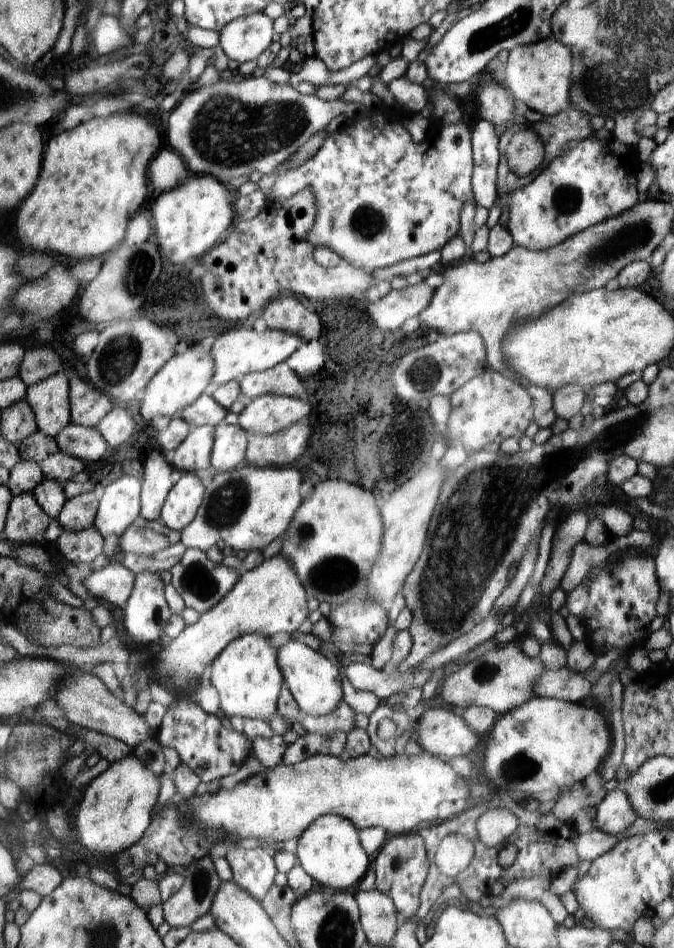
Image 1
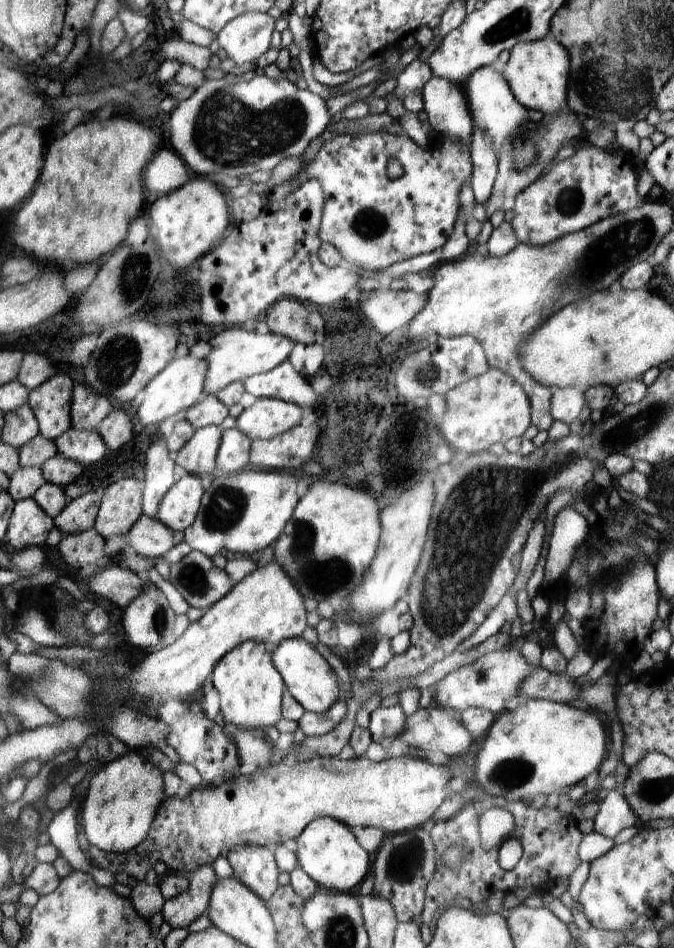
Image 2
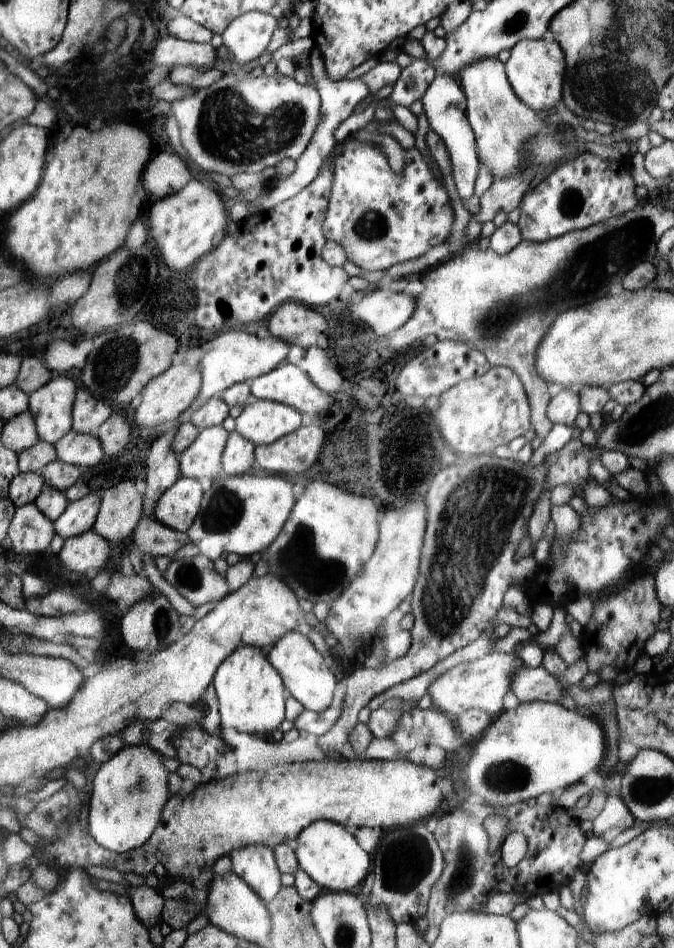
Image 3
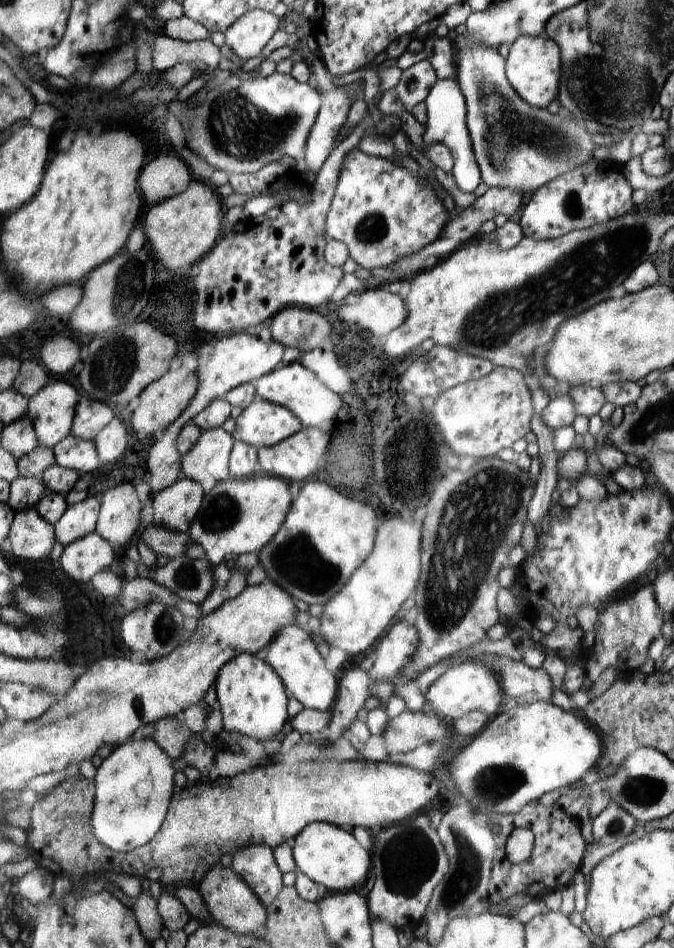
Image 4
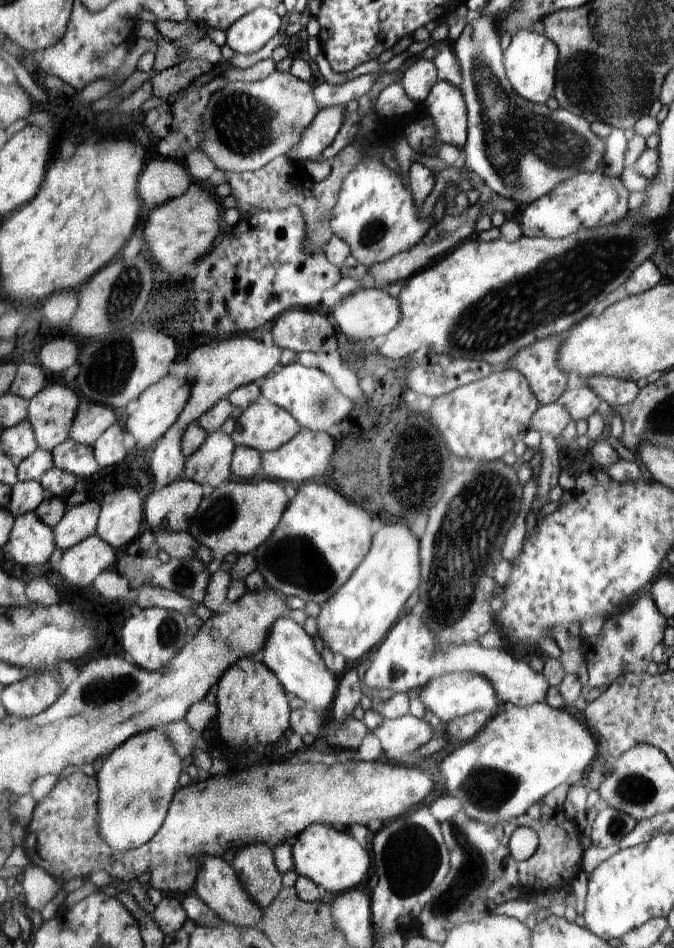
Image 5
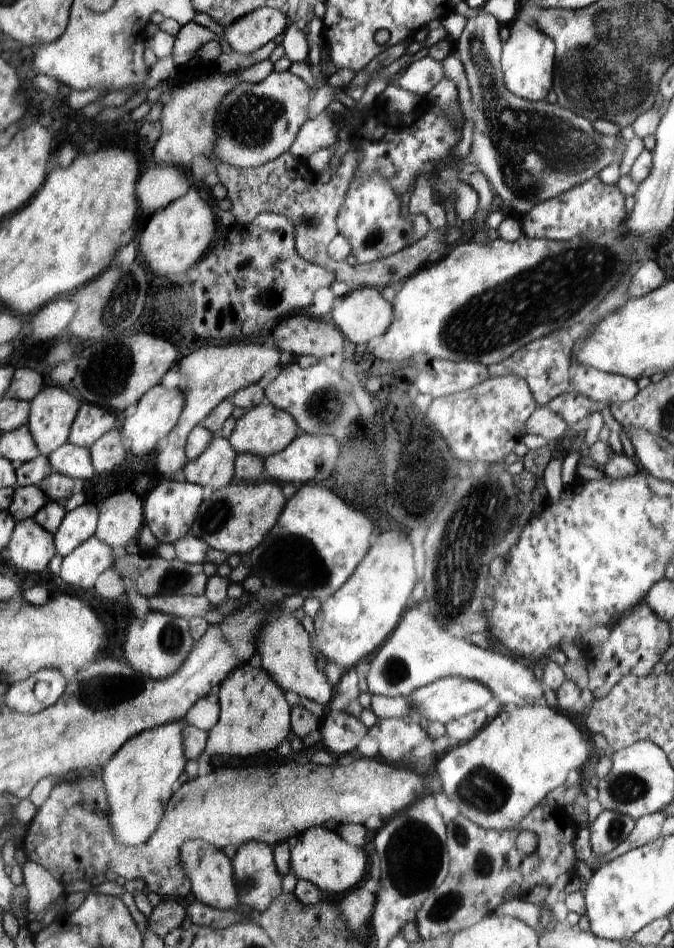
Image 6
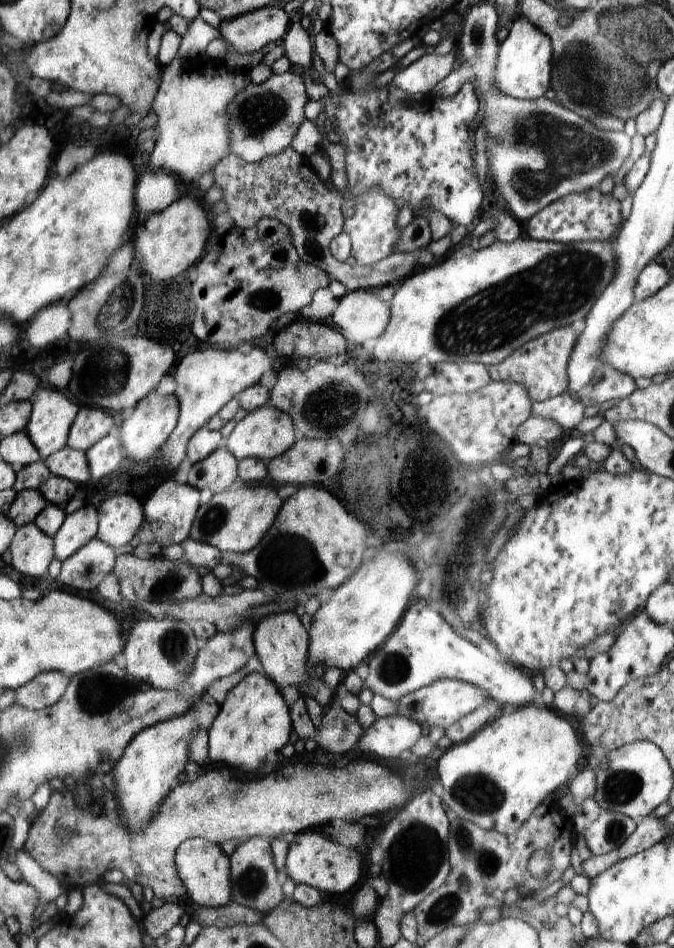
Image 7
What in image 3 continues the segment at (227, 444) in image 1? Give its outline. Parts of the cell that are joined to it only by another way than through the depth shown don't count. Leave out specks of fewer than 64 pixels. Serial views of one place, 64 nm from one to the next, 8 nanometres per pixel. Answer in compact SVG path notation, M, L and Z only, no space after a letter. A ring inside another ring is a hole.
M235 430L231 432L230 442L224 454L224 466L230 476L242 476L254 464L255 445L242 438Z

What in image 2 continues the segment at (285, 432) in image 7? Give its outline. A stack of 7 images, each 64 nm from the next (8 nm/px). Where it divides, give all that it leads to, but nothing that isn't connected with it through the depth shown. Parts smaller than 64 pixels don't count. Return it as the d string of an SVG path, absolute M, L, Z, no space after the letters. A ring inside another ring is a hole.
M257 398L236 419L236 428L250 440L270 440L297 427L302 418L298 404L277 398Z

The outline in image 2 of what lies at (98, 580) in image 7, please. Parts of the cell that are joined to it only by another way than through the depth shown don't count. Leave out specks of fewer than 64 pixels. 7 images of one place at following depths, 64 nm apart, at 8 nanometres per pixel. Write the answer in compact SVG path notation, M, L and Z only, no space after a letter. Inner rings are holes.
M96 528L76 534L64 534L60 551L65 562L76 569L82 568L85 564L95 564L96 566L98 560L106 557L106 539Z

